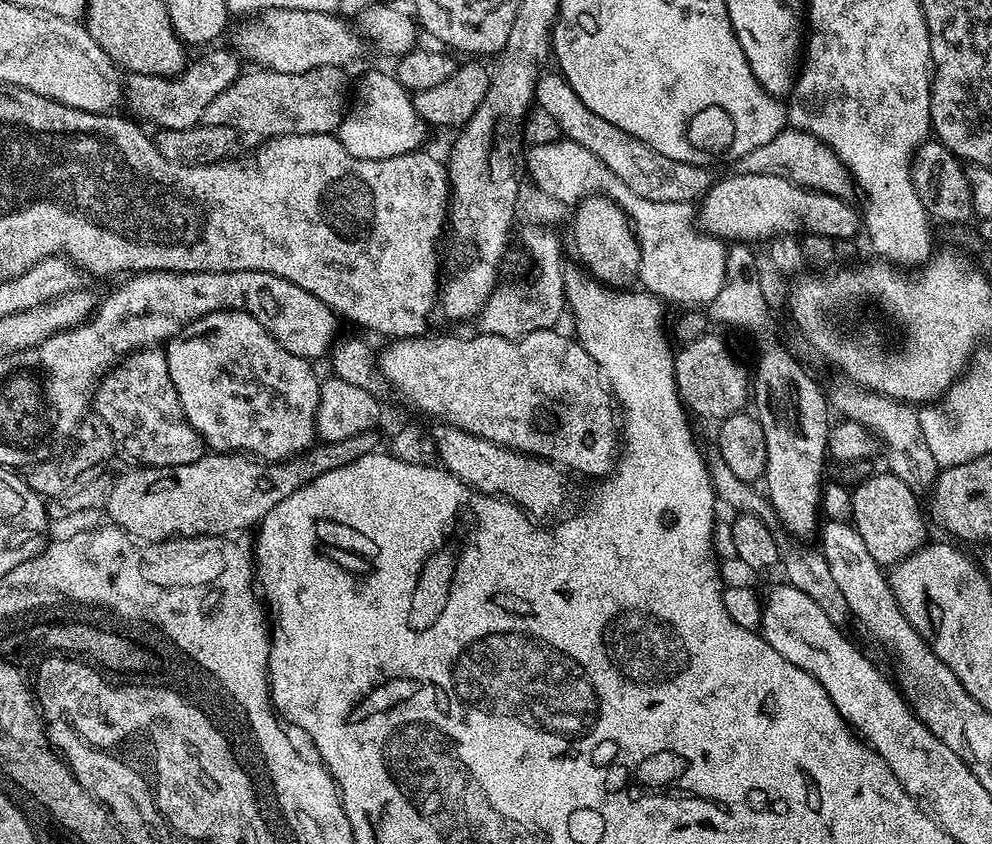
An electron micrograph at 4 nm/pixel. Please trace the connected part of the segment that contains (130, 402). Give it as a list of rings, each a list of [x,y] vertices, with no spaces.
[[[159,347],[142,348],[131,353],[115,370],[109,371],[97,383],[94,389],[94,412],[104,419],[103,427],[110,433],[117,449],[121,448],[137,465],[150,468],[169,468],[170,466],[186,466],[190,462],[198,462],[198,458],[206,455],[203,438],[190,426],[186,414],[182,410],[182,402],[178,398],[178,390],[170,378],[168,357]]]

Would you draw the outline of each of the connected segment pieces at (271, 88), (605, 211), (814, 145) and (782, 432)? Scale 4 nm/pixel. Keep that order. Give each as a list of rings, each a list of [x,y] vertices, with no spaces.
[[[320,66],[315,67],[314,70],[308,71],[300,71],[298,74],[282,74],[281,71],[270,71],[268,69],[255,69],[252,71],[256,72],[248,72],[245,71],[241,73],[240,77],[236,79],[233,83],[230,84],[219,95],[218,99],[214,99],[214,101],[210,102],[209,106],[206,108],[206,114],[203,118],[203,123],[210,125],[218,125],[218,126],[230,126],[232,129],[236,130],[237,133],[244,134],[244,132],[248,134],[254,134],[256,136],[260,136],[259,138],[271,138],[274,136],[288,136],[290,133],[294,134],[308,134],[308,133],[333,133],[337,131],[342,117],[345,115],[345,111],[348,106],[348,101],[350,98],[350,89],[351,89],[351,81],[348,82],[347,71],[344,68],[336,67],[336,66]]]
[[[604,194],[585,197],[574,212],[574,244],[581,265],[608,287],[629,287],[639,275],[641,252],[628,216]]]
[[[785,128],[767,144],[739,157],[735,164],[736,172],[774,174],[775,177],[786,178],[801,188],[834,194],[847,200],[852,198],[851,194],[856,190],[853,178],[841,159],[817,136],[800,129]]]
[[[768,336],[760,344],[760,357],[756,360],[756,372],[750,376],[750,400],[756,409],[754,415],[762,426],[762,434],[766,434],[766,466],[764,467],[763,483],[768,483],[766,495],[776,511],[777,521],[787,535],[797,538],[817,535],[822,524],[820,511],[820,493],[825,483],[824,460],[828,456],[828,412],[830,401],[826,392],[816,385],[816,380],[775,340]]]

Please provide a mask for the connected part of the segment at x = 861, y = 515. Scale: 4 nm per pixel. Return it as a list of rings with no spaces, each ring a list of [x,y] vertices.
[[[881,470],[852,488],[852,527],[862,534],[866,550],[882,566],[891,566],[924,547],[929,539],[926,516],[920,513],[917,493],[894,473]]]

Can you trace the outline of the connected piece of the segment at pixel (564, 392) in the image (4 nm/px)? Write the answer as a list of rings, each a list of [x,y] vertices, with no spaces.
[[[550,328],[534,330],[517,340],[483,334],[475,335],[431,336],[431,334],[425,334],[423,336],[405,336],[393,339],[389,343],[392,345],[384,353],[379,353],[379,372],[386,381],[387,387],[389,389],[393,388],[405,400],[405,402],[403,401],[405,405],[413,404],[418,411],[433,416],[433,421],[458,426],[478,438],[486,438],[490,442],[500,444],[503,448],[513,448],[515,452],[525,452],[527,456],[538,456],[541,460],[549,461],[569,473],[581,472],[584,476],[603,478],[615,469],[618,459],[618,412],[614,407],[611,391],[604,377],[600,375],[600,367],[596,365],[594,358],[590,358],[590,354],[586,354],[586,350],[580,345],[579,340],[571,335],[568,335],[569,337],[563,336],[560,330]]]

